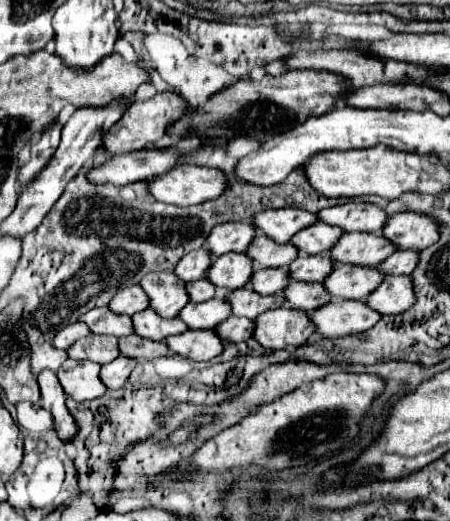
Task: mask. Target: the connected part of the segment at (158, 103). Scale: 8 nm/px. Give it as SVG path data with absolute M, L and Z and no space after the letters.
M164 92L164 94L156 94L150 100L134 100L128 110L122 114L122 118L110 128L106 130L106 134L102 136L102 146L110 152L110 154L126 154L126 152L134 152L134 150L142 150L144 144L154 142L158 138L164 136L164 128L172 122L176 122L184 110L188 108L188 102L182 100L178 94L174 92Z

